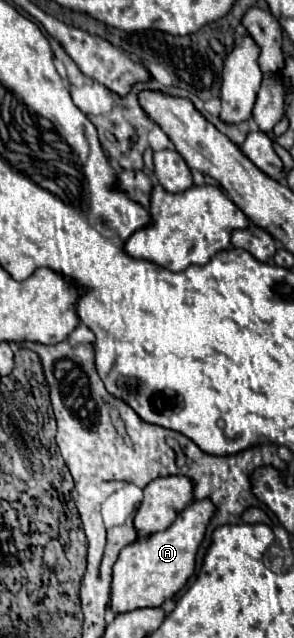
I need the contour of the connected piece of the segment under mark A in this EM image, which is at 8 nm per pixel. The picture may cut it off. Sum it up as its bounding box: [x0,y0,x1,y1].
[109,501,215,615]

